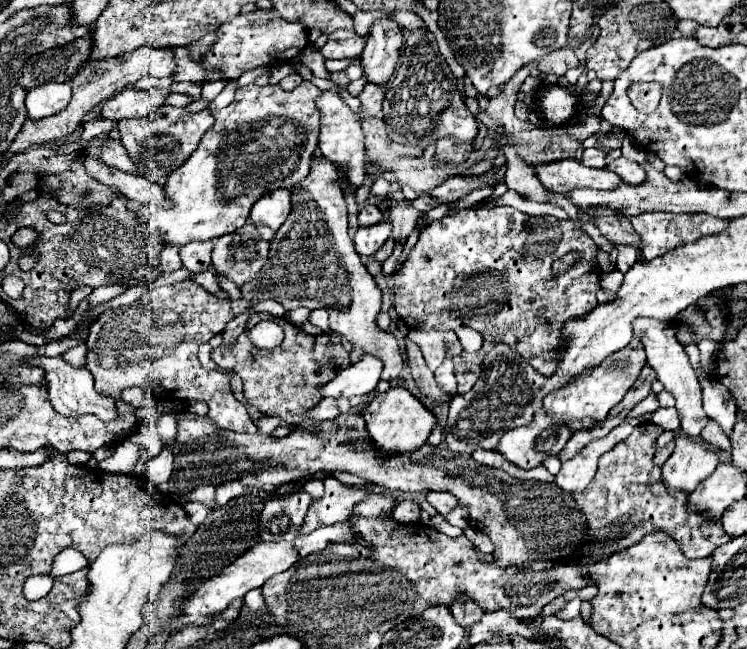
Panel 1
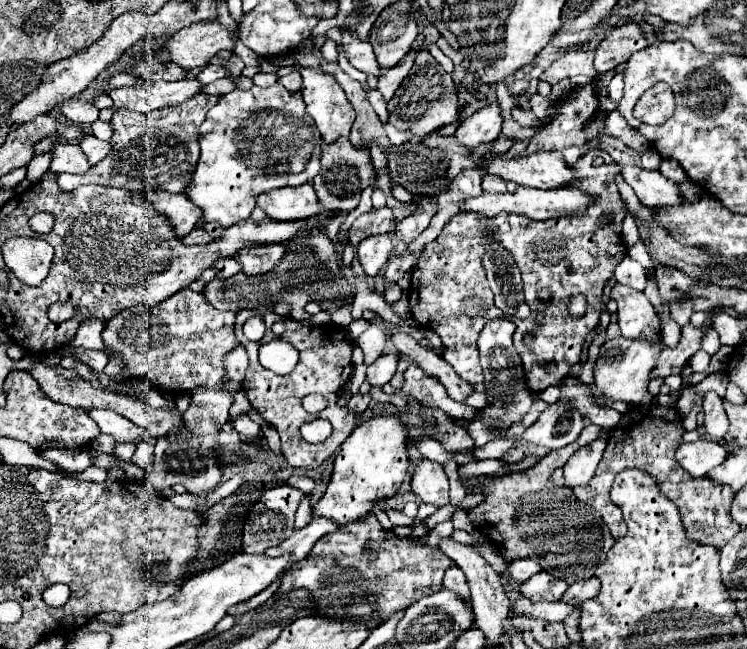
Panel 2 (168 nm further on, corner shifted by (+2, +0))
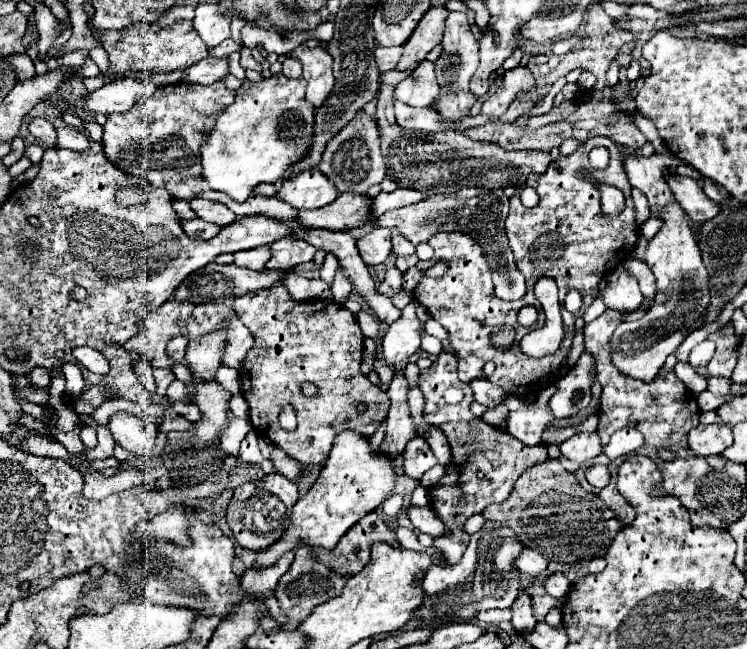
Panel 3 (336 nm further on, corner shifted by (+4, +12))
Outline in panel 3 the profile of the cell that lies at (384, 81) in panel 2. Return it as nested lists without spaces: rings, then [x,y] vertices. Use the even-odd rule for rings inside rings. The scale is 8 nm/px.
[[[433,6],[425,12],[425,16],[417,24],[415,32],[411,34],[411,38],[403,44],[403,56],[399,60],[397,70],[407,70],[413,64],[425,60],[425,56],[431,52],[431,48],[435,44],[439,44],[443,38],[445,18],[447,18],[447,10],[443,6]]]

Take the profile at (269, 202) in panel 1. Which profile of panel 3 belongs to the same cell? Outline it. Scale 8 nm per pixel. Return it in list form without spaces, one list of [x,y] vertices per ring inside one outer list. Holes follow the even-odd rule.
[[[317,168],[303,170],[293,178],[281,182],[275,198],[291,204],[293,208],[321,208],[335,200],[337,188]]]

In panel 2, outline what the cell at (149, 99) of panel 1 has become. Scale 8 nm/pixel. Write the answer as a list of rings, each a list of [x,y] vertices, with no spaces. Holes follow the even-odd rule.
[[[185,78],[179,82],[145,82],[143,86],[125,86],[115,88],[109,92],[113,98],[115,108],[127,108],[137,110],[143,114],[149,114],[157,108],[169,106],[169,104],[181,104],[195,94],[199,94],[203,84],[197,78]]]

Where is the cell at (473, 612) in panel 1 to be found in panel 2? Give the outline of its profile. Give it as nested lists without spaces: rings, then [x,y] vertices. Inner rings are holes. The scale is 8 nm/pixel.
[[[451,564],[443,576],[443,588],[449,588],[453,592],[457,592],[459,596],[465,596],[465,600],[471,600],[469,598],[469,586],[467,586],[467,580],[465,580],[465,574],[461,572],[459,566]]]

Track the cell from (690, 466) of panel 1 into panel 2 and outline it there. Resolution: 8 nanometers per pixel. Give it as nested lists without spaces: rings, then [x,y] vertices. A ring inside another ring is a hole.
[[[711,438],[681,444],[675,454],[679,466],[691,476],[707,476],[707,472],[719,466],[727,456],[729,450],[723,446],[723,442]]]

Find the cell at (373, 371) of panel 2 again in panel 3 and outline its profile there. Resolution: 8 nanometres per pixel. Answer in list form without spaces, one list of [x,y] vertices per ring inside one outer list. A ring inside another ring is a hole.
[[[409,302],[403,308],[401,318],[391,324],[391,330],[381,340],[381,360],[389,366],[405,364],[407,358],[421,346],[421,322],[415,316],[417,302]]]

